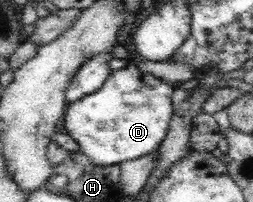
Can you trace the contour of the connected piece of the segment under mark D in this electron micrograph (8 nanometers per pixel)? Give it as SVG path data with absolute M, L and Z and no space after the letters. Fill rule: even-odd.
M127 64L126 67L114 70L107 77L103 86L81 100L67 106L60 123L64 125L67 133L81 146L81 152L99 166L119 165L123 162L141 158L153 150L158 150L160 143L170 125L173 116L174 105L171 102L171 94L174 88L148 72L141 72L135 64Z

